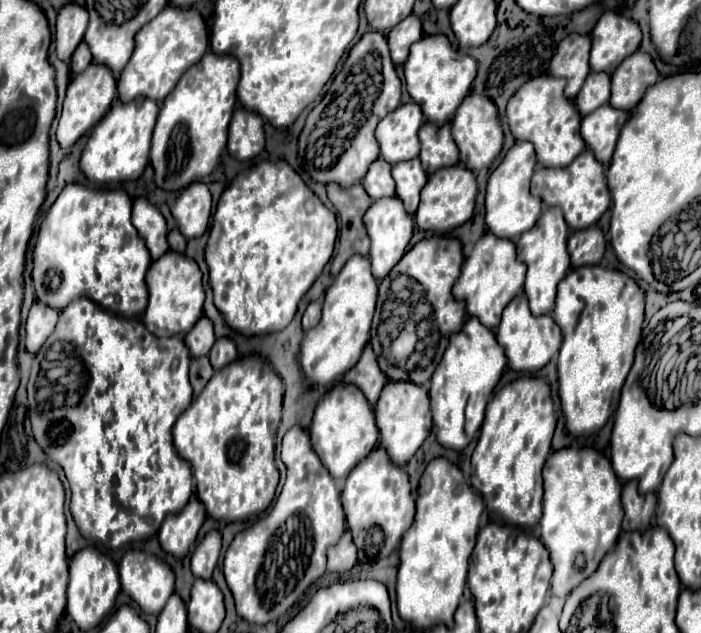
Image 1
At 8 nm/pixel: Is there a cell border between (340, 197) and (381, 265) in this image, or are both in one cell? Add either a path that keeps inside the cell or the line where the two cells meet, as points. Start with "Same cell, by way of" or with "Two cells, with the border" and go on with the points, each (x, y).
Two cells, with the border (368, 257), (370, 240), (363, 222), (363, 216), (365, 215), (365, 212), (369, 209), (369, 206), (371, 206), (371, 204), (374, 201)

